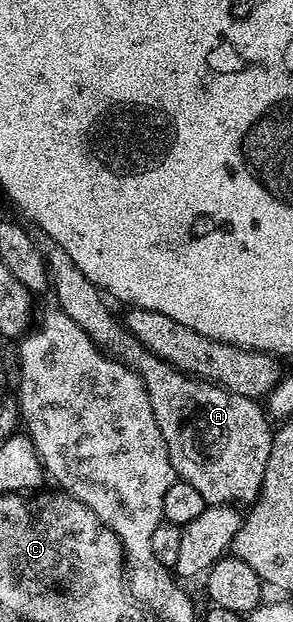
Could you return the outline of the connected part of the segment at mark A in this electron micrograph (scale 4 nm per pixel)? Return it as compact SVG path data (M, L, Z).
M37 233L34 241L48 263L50 290L56 293L55 305L66 312L66 316L70 316L70 320L74 320L96 346L135 370L142 384L146 384L150 406L154 408L162 440L166 440L170 464L176 469L177 479L194 484L209 506L255 503L264 488L264 473L270 460L274 433L265 407L255 398L238 396L225 386L184 374L166 364L166 360L154 356L127 330L119 317L112 315L111 308L104 303L105 295L78 272L78 264L66 256L64 249L49 234Z

